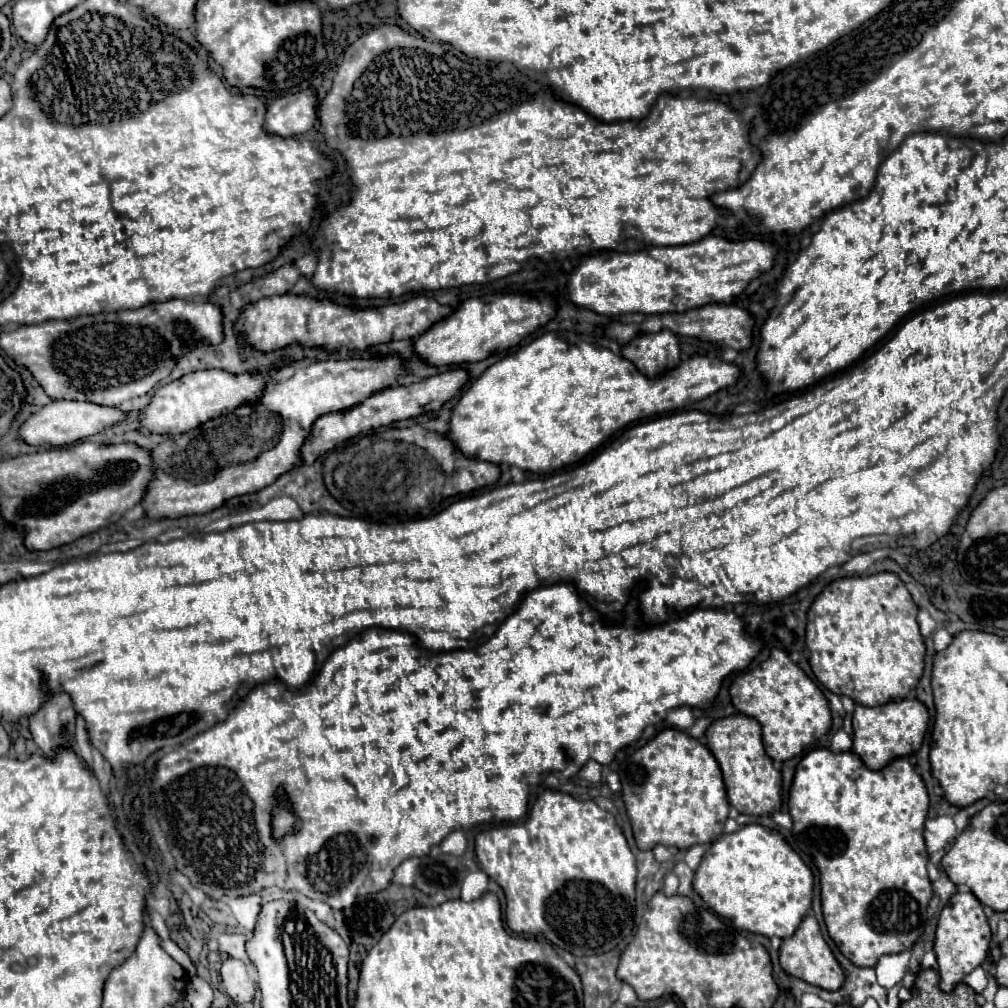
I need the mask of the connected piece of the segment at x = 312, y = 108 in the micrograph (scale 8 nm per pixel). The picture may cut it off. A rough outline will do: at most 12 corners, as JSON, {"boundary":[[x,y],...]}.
{"boundary":[[316,88],[268,106],[264,128],[306,134],[318,122]]}

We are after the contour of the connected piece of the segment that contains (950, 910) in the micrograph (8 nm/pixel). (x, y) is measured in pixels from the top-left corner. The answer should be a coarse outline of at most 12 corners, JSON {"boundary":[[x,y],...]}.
{"boundary":[[956,892],[940,912],[934,952],[950,992],[988,954],[978,898]]}

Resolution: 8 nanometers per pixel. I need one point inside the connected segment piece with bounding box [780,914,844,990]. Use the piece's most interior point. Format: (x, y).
(805, 954)

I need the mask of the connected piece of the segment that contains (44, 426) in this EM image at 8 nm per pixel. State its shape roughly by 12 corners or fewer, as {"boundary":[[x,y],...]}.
{"boundary":[[58,400],[22,424],[32,446],[68,446],[122,422],[116,406]]}

